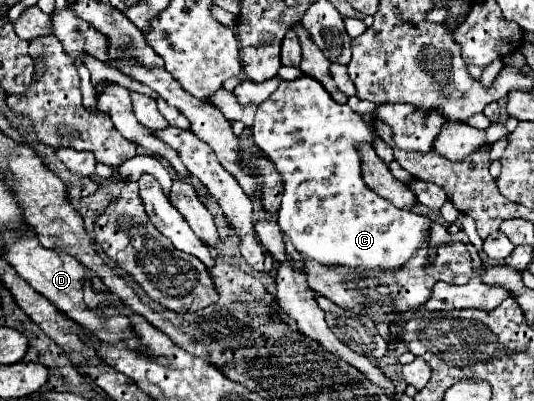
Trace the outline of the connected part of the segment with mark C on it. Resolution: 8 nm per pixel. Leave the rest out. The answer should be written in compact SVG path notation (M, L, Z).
M300 76L296 80L284 80L280 82L280 86L276 88L276 92L272 92L272 96L268 100L264 100L262 104L258 104L258 110L256 110L256 120L252 124L252 136L256 140L256 146L274 162L276 170L282 174L284 178L284 196L282 196L282 206L278 210L278 224L282 228L282 232L286 232L296 250L308 258L314 258L326 266L352 266L352 268L400 268L422 244L424 244L424 236L428 232L428 226L430 226L430 218L428 216L418 216L410 210L400 210L396 208L392 202L388 202L386 198L378 196L374 190L370 190L364 180L362 180L362 174L360 174L360 156L358 152L354 150L354 144L358 142L368 142L372 144L374 142L374 132L370 130L370 126L362 120L360 114L356 114L348 104L338 104L330 98L330 94L324 90L324 86L320 86L320 82L316 82L314 78L308 78L308 76Z

